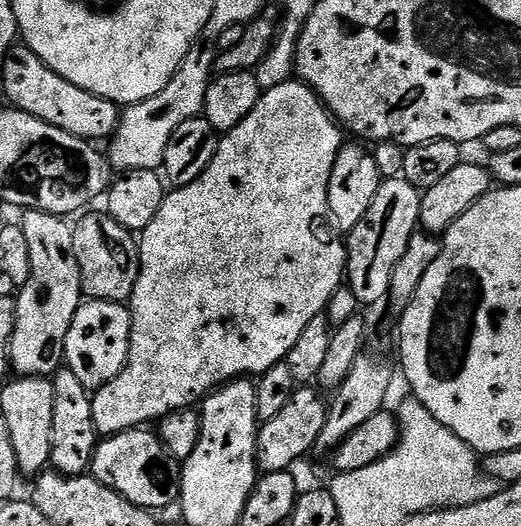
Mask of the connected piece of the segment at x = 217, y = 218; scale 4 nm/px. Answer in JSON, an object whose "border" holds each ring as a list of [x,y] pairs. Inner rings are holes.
{"border":[[[299,79],[283,81],[281,85],[265,88],[254,111],[250,111],[250,115],[246,115],[246,119],[242,119],[238,127],[227,130],[220,137],[214,159],[210,159],[210,167],[206,167],[206,171],[198,175],[194,183],[173,188],[165,196],[162,207],[158,207],[158,215],[154,215],[152,222],[138,237],[140,270],[130,298],[132,334],[128,362],[113,381],[95,390],[91,407],[97,434],[111,435],[159,422],[168,413],[203,402],[213,389],[229,381],[252,375],[248,373],[259,375],[270,371],[270,367],[287,358],[290,347],[298,343],[298,338],[302,336],[302,330],[310,324],[310,319],[321,316],[327,310],[334,291],[342,288],[346,277],[346,245],[330,224],[328,211],[328,184],[334,171],[334,159],[342,144],[340,133],[342,134],[341,126],[309,85]]]}

